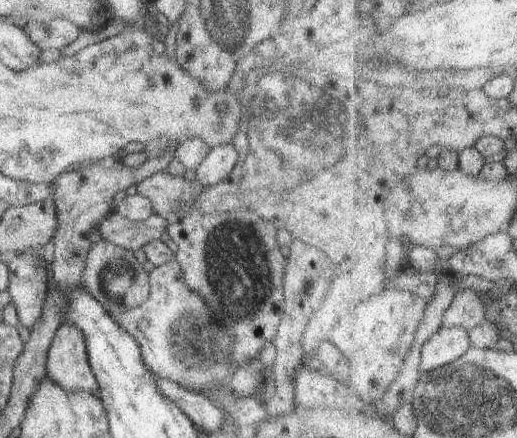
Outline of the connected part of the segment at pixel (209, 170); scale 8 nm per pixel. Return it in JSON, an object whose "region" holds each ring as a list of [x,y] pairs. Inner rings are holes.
{"region":[[[233,143],[218,144],[196,168],[196,181],[202,186],[217,185],[228,178],[238,161],[238,150]]]}

